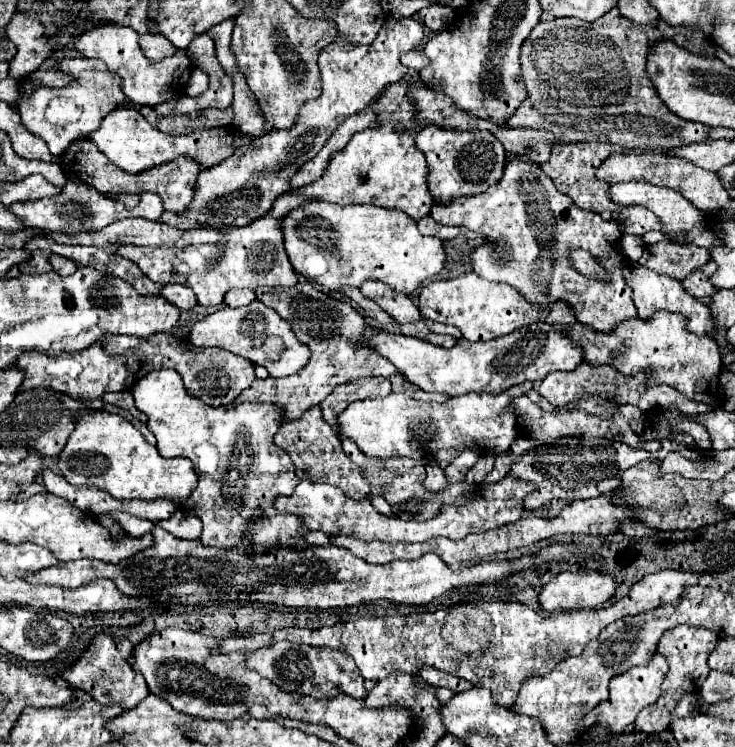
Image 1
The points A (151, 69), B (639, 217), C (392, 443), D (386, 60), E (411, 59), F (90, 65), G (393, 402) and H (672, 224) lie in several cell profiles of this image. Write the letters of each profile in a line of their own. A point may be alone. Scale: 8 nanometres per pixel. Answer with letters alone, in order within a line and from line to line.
A
B
C G
D
E
F
H

